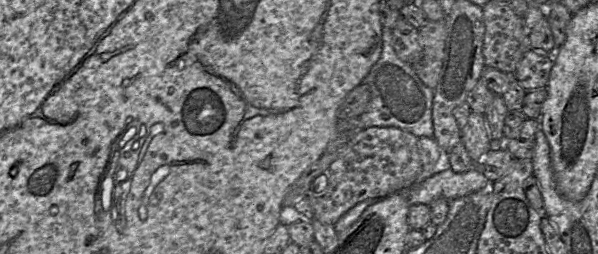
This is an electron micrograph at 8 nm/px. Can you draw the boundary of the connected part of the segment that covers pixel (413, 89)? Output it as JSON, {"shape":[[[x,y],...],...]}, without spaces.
{"shape":[[[382,28],[382,52],[377,62],[372,66],[362,81],[370,88],[371,99],[363,114],[359,116],[364,129],[369,127],[397,127],[406,130],[417,138],[434,137],[432,106],[434,90],[425,86],[419,79],[412,66],[398,58],[392,45],[392,30]]]}

